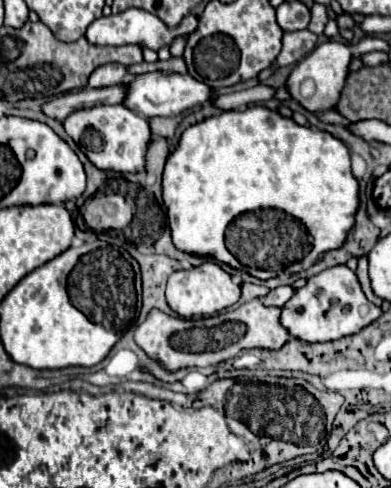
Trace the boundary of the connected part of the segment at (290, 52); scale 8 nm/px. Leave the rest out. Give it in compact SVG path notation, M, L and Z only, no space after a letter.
M307 29L301 31L287 31L283 35L283 47L281 53L277 55L277 59L271 65L271 73L275 73L279 67L285 65L295 65L297 61L301 61L305 55L309 55L315 45L317 45L319 37Z

